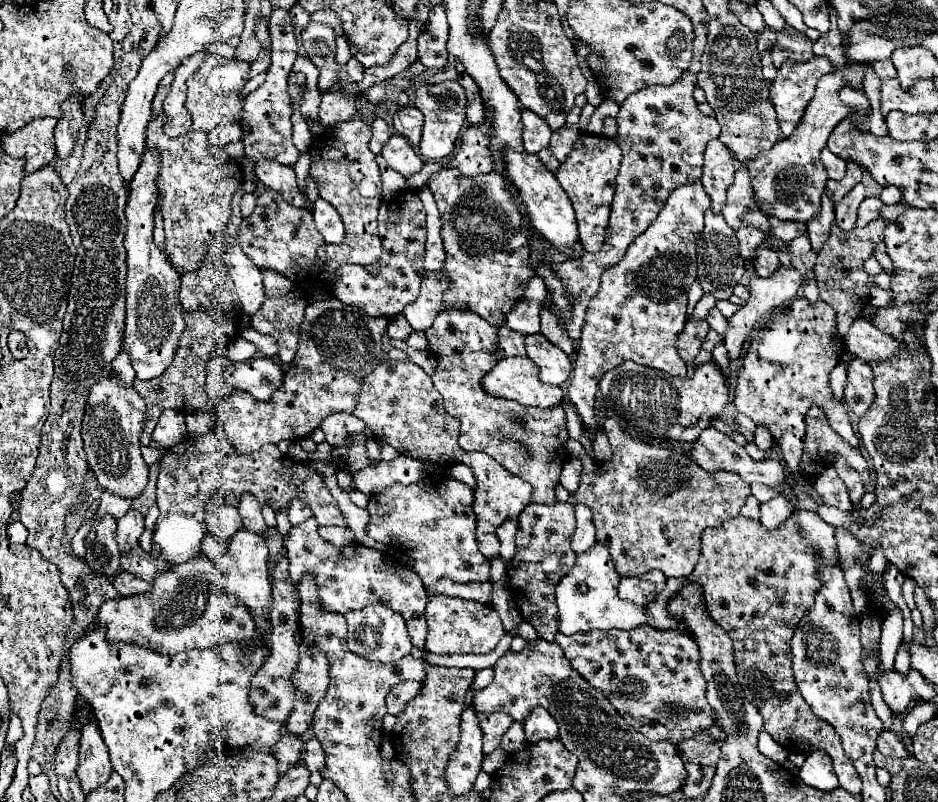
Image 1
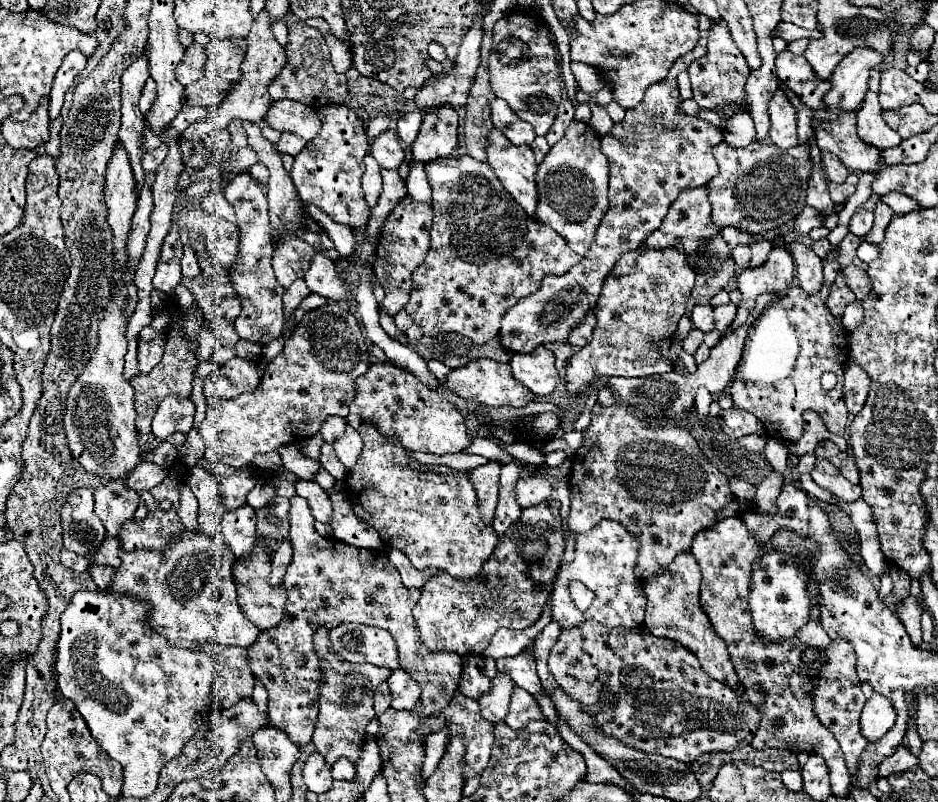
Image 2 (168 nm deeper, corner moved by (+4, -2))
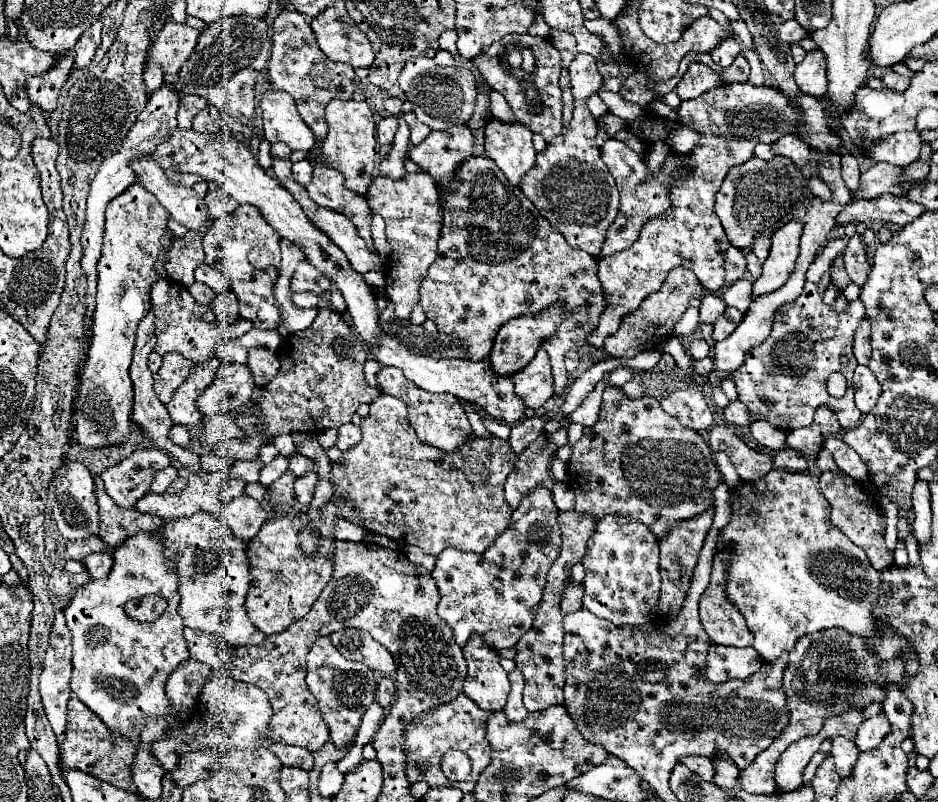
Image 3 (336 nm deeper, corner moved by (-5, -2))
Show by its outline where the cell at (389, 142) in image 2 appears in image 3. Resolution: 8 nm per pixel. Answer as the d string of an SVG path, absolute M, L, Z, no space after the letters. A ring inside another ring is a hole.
M386 117L386 119L382 119L382 121L378 123L378 127L376 127L376 133L378 133L376 139L378 139L378 143L380 143L380 145L392 145L396 131L398 131L398 119L396 119L396 117Z

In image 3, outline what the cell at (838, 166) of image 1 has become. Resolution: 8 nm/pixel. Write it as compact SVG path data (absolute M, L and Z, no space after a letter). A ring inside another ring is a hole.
M846 153L842 155L842 179L850 191L856 191L858 187L858 177L860 177L860 163L854 155Z

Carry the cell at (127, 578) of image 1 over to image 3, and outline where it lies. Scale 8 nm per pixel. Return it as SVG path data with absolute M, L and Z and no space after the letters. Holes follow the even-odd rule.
M92 553L84 559L84 567L92 575L92 579L104 579L104 575L112 571L112 563L114 559L108 553Z

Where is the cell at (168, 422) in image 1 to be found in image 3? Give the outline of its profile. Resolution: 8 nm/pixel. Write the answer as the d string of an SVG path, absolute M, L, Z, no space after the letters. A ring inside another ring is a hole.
M218 357L196 365L192 375L176 389L172 401L166 405L166 409L170 413L170 419L176 425L184 425L184 427L200 425L202 413L198 411L196 401L198 401L200 393L204 393L204 389L212 383L220 365L222 365L222 361Z

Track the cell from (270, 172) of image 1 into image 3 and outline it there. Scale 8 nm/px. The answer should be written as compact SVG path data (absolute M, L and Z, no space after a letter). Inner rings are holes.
M262 141L262 143L260 143L258 161L260 161L260 165L262 165L266 171L272 169L272 157L270 157L270 143L268 143L268 141Z

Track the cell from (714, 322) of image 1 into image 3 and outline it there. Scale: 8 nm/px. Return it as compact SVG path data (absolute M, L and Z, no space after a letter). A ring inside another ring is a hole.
M704 295L702 297L702 307L700 307L700 323L708 323L714 325L716 319L724 313L726 303L716 297L716 295Z

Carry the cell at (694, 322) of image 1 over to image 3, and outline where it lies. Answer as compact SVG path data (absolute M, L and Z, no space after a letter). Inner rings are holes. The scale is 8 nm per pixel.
M692 339L688 345L688 355L692 359L704 359L710 353L710 345L704 339Z

